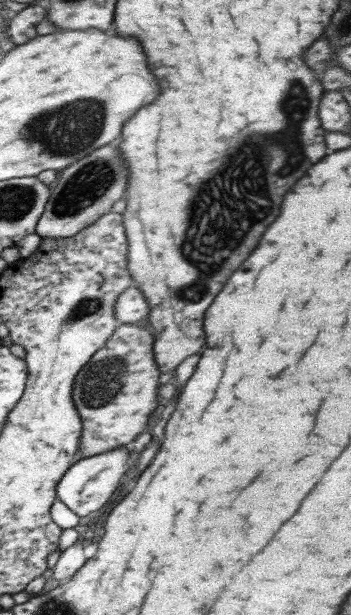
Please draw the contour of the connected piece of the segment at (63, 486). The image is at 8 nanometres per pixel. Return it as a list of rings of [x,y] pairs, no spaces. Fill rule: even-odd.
[[[129,447],[123,449],[115,449],[103,455],[95,455],[95,457],[87,457],[87,459],[79,459],[75,461],[65,475],[61,477],[61,481],[57,483],[57,499],[67,505],[77,517],[85,517],[97,509],[101,509],[109,497],[113,495],[113,491],[121,489],[119,483],[125,483],[123,475],[127,475],[127,461],[131,459]]]

